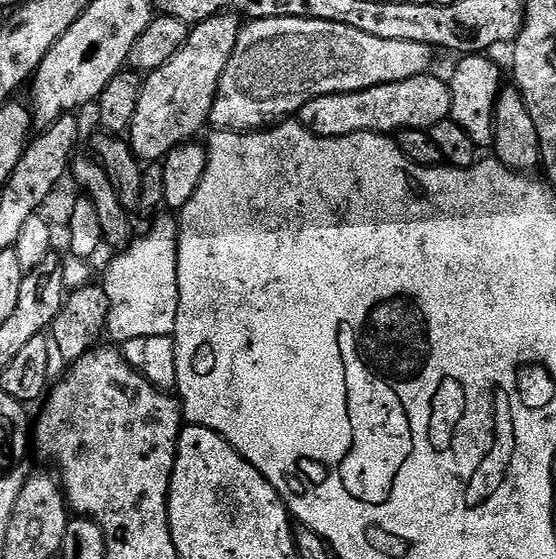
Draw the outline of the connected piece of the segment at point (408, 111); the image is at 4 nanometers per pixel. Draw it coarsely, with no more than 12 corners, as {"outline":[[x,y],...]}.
{"outline":[[436,73],[314,97],[298,121],[332,139],[428,131],[452,114]]}

